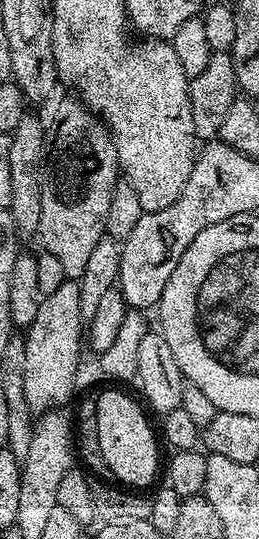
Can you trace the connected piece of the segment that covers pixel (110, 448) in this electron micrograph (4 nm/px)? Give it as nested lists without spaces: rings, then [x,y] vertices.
[[[104,392],[96,396],[98,443],[102,445],[102,458],[106,458],[106,466],[110,466],[112,476],[129,489],[144,490],[155,478],[156,471],[159,468],[161,471],[162,456],[160,460],[160,452],[156,449],[158,436],[152,433],[149,413],[145,405],[133,396],[127,396],[124,392]]]

